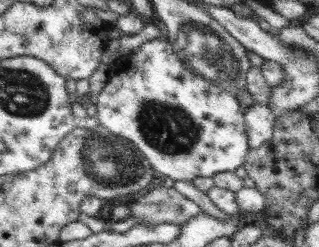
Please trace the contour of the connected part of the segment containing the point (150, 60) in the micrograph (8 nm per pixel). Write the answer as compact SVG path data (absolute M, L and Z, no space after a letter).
M157 38L143 43L138 51L131 54L131 58L121 68L110 71L108 82L101 91L99 102L96 104L98 108L97 119L101 126L112 134L127 138L130 142L133 142L150 160L154 170L164 175L165 178L170 178L173 181L192 181L199 176L212 178L219 172L236 171L245 163L245 158L250 149L246 134L244 109L235 98L235 95L227 92L224 88L224 86L219 86L219 82L211 82L211 78L203 78L203 74L199 74L199 70L195 70L186 60L179 58L179 49L174 46L170 39Z

